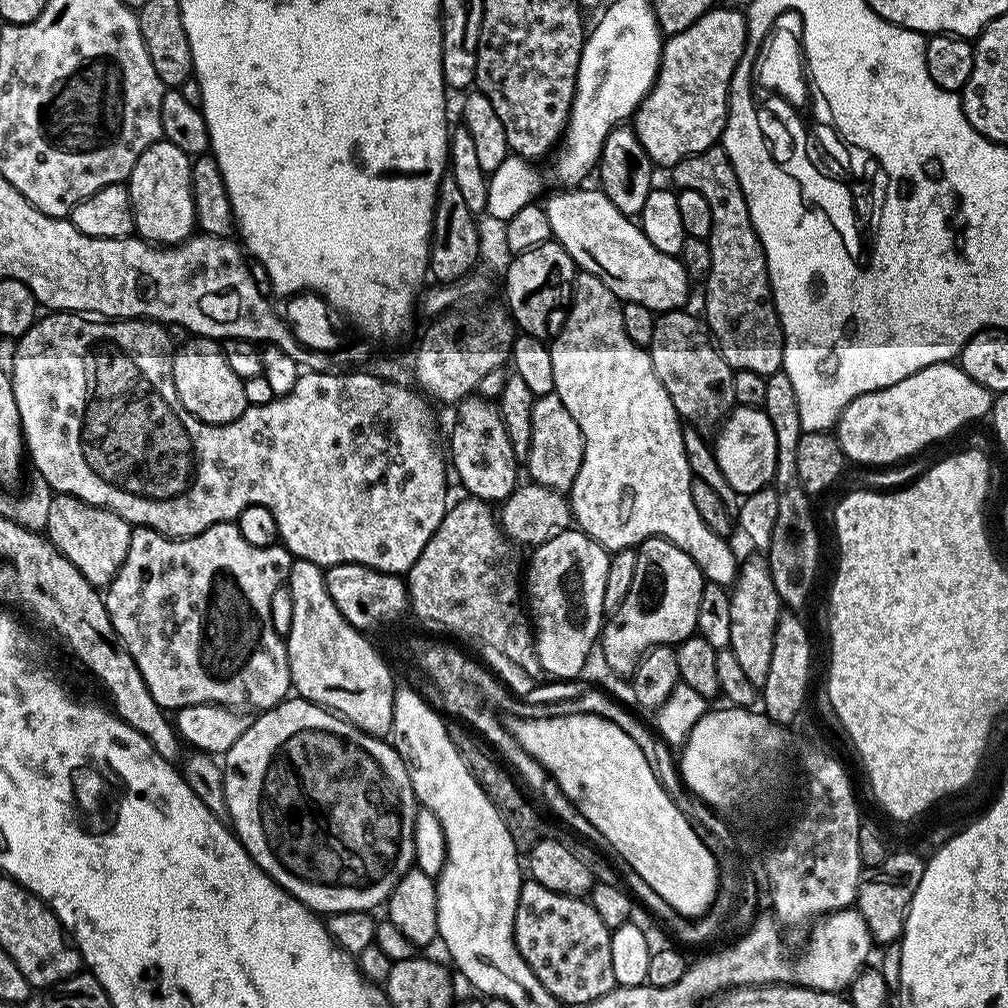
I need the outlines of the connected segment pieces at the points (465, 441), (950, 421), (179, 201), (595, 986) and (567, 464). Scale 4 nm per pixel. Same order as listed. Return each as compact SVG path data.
M477 394L464 397L455 405L456 421L452 424L452 456L450 452L450 468L456 471L460 484L469 497L489 502L503 502L518 487L516 467L518 461L514 454L514 446L510 446L510 438L506 434L506 426L502 422L499 407L491 400L484 400Z
M945 362L931 364L914 374L910 378L902 378L902 382L894 382L894 386L886 386L882 390L874 390L870 394L862 394L842 410L837 420L834 435L842 446L845 457L856 464L892 464L895 460L904 460L915 452L923 450L927 444L935 440L944 440L951 432L959 430L963 424L971 420L980 420L992 411L993 393L988 392L970 374L961 370L959 363Z
M159 139L147 148L138 158L134 170L128 175L126 187L130 194L132 213L136 223L135 231L139 239L147 240L149 244L157 246L171 246L181 244L193 235L196 228L196 215L194 214L194 198L192 197L192 160L183 152L178 150L166 139Z
M525 879L520 886L518 908L514 914L514 938L522 958L526 958L538 982L542 982L542 986L546 986L546 990L550 990L550 994L554 994L554 998L561 1005L587 1006L602 998L602 994L610 994L610 990L618 987L614 978L614 961L610 955L612 932L606 922L598 918L598 910L594 910L594 906L587 899L558 894L554 890L546 890L546 886L534 879Z
M555 392L545 396L535 397L530 410L530 446L526 467L528 467L527 479L533 484L541 484L547 488L553 488L555 492L571 493L574 478L578 478L578 466L584 461L584 439L582 430L578 430L578 422L574 422L570 410L562 406L562 398L558 398Z

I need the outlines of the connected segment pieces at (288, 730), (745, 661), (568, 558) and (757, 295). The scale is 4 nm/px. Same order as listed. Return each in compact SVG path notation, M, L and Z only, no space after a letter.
M285 698L276 705L261 711L252 721L252 725L230 746L230 750L222 757L224 769L224 785L226 786L226 806L228 807L227 819L234 829L236 837L244 844L244 849L254 858L254 862L278 886L282 886L298 902L302 902L317 914L331 914L342 910L362 910L372 912L376 907L383 905L388 896L398 886L398 882L408 873L414 864L414 818L418 801L408 768L395 747L387 739L366 734L360 728L353 726L343 716L329 712L311 700L303 698Z
M752 554L748 561L739 565L736 579L730 588L730 642L734 658L738 658L742 670L754 682L756 689L763 689L766 674L770 674L770 654L774 654L774 630L782 611L778 590L774 590L774 578L770 578L767 559L760 554Z
M569 530L535 545L532 561L526 564L526 608L534 629L536 657L541 673L557 676L560 680L572 680L588 664L588 655L597 647L602 635L606 613L606 570L610 553L585 532Z
M713 146L693 156L682 158L678 163L671 165L670 172L677 189L698 190L698 194L702 194L702 198L706 198L706 203L710 205L710 214L714 214L712 232L707 239L712 255L712 272L706 281L708 289L704 292L702 316L714 337L716 347L720 349L722 358L732 369L754 370L754 374L762 374L765 378L773 376L784 367L784 331L780 328L780 315L776 312L776 303L772 301L772 287L768 281L768 267L762 242L752 225L748 203L730 158L723 147Z

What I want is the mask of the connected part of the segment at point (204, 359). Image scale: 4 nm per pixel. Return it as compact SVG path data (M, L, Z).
M207 336L190 338L175 349L172 357L174 390L190 414L207 424L229 424L237 420L248 409L246 390L242 378L230 370L221 345Z

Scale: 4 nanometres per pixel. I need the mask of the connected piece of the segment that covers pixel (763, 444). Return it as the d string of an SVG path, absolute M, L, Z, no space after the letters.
M736 406L723 417L719 428L720 433L714 439L714 451L718 466L722 466L722 474L726 474L726 482L730 482L741 497L769 487L776 479L776 443L770 418L766 418L761 409Z

